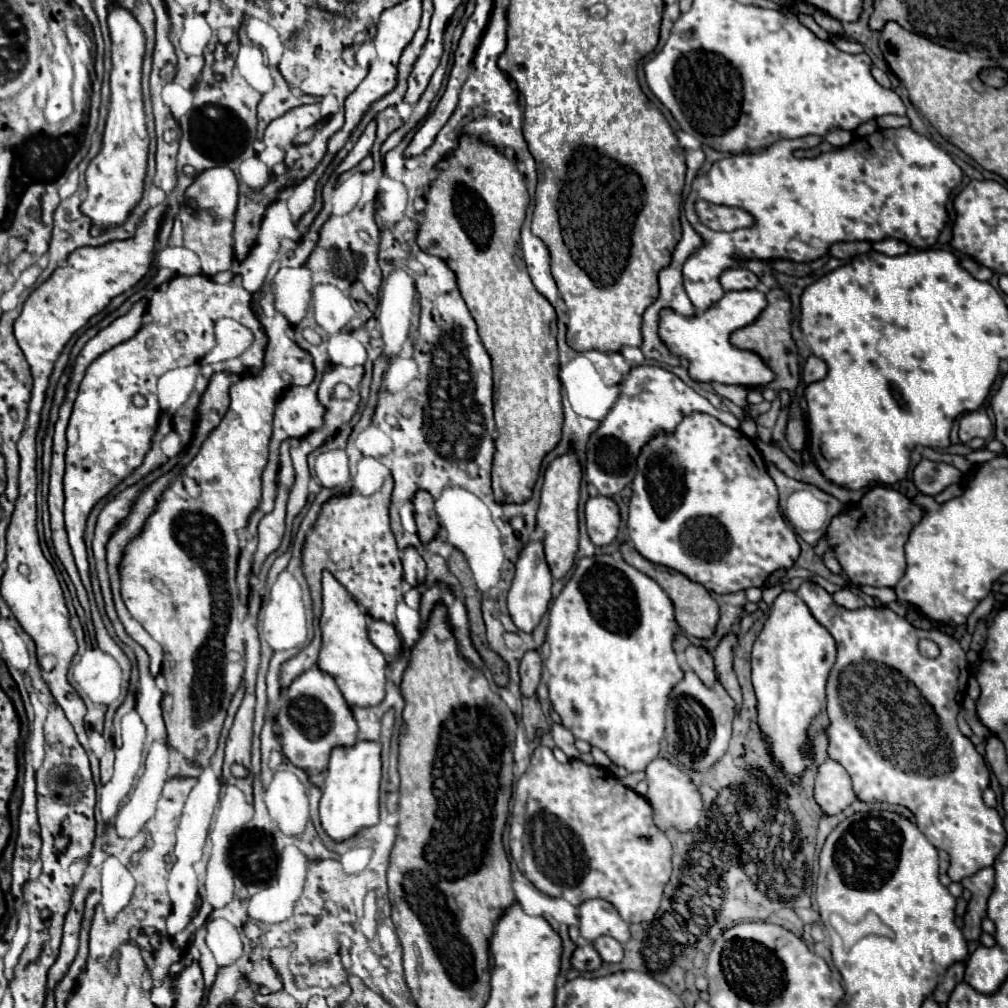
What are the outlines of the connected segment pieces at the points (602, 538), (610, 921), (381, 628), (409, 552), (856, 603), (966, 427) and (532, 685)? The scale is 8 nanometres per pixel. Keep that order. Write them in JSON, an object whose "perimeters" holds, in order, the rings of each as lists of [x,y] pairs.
{"perimeters":[[[[607,496],[589,498],[585,506],[587,532],[595,546],[607,546],[613,542],[619,530],[619,506]]],[[[603,898],[585,900],[579,906],[579,932],[585,940],[595,940],[597,936],[613,936],[621,944],[631,938],[629,924],[615,912],[613,904],[607,904]]],[[[371,620],[369,638],[383,654],[397,656],[401,650],[401,640],[399,640],[399,634],[395,632],[395,626],[385,620]]],[[[407,546],[403,550],[403,576],[411,586],[417,586],[425,580],[425,560],[421,558],[421,554],[417,552],[415,546]]],[[[849,588],[837,590],[837,592],[833,594],[833,600],[835,600],[839,606],[847,608],[847,610],[859,610],[859,608],[865,608],[865,602],[863,602],[857,594],[853,594]]],[[[985,410],[969,412],[959,420],[959,438],[967,444],[971,438],[989,438],[993,434],[993,424]]],[[[529,650],[525,652],[519,674],[521,674],[521,692],[525,696],[533,696],[537,690],[537,684],[541,680],[541,668],[543,668],[543,658],[539,650]]]]}

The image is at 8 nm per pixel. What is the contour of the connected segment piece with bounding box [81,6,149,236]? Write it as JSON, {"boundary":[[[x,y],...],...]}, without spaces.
{"boundary":[[[113,8],[109,14],[111,30],[111,102],[107,128],[103,132],[103,144],[99,154],[89,162],[85,180],[87,180],[87,198],[81,204],[83,214],[93,222],[91,234],[97,236],[103,228],[123,224],[131,208],[143,196],[143,180],[147,170],[147,150],[149,150],[148,130],[145,128],[145,110],[141,96],[141,62],[145,54],[145,36],[143,28],[123,8]]]}

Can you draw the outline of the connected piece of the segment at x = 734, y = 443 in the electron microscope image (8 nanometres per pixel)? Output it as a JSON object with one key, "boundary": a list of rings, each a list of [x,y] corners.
{"boundary":[[[693,412],[693,414],[689,414],[689,416],[683,418],[683,422],[675,428],[675,432],[657,432],[641,448],[641,452],[637,456],[637,474],[635,474],[633,482],[631,482],[631,490],[633,490],[633,496],[629,500],[627,528],[629,528],[631,542],[639,550],[639,554],[643,558],[655,562],[655,564],[661,564],[661,566],[667,566],[671,570],[681,572],[691,582],[703,584],[707,590],[711,590],[715,594],[731,594],[731,592],[745,590],[749,586],[759,586],[761,588],[769,574],[773,574],[775,570],[781,570],[781,568],[789,570],[795,564],[795,560],[799,558],[797,536],[795,536],[793,528],[781,516],[781,510],[779,510],[779,492],[777,492],[777,486],[775,486],[773,478],[767,472],[767,466],[765,466],[765,460],[763,460],[759,448],[753,444],[751,438],[745,438],[735,428],[727,428],[727,424],[719,424],[719,420],[715,420],[709,414]]]}

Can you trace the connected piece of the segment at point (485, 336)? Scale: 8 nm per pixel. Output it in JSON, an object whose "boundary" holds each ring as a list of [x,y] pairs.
{"boundary":[[[461,136],[459,146],[451,154],[447,154],[447,168],[443,168],[431,182],[425,200],[427,206],[423,212],[423,222],[419,226],[417,244],[423,252],[441,256],[457,274],[461,296],[477,322],[481,342],[493,362],[495,420],[501,430],[493,460],[495,500],[521,504],[531,498],[541,460],[561,440],[563,424],[557,356],[557,316],[551,302],[535,292],[531,276],[527,276],[527,266],[523,264],[519,246],[519,230],[523,226],[525,210],[529,204],[525,178],[517,170],[515,160],[507,158],[497,146],[487,144],[475,136]]]}

